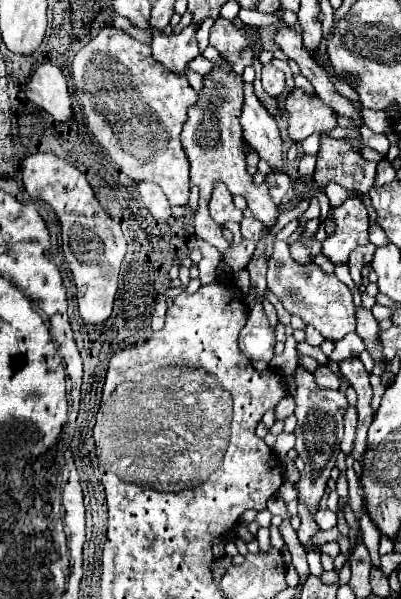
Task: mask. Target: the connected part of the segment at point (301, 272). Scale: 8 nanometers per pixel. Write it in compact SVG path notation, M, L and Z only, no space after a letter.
M274 242L272 256L268 260L268 290L282 302L282 306L300 316L306 324L314 326L324 338L340 340L348 332L356 330L356 306L352 302L350 288L334 274L324 274L316 264L298 264L292 260L286 242Z

